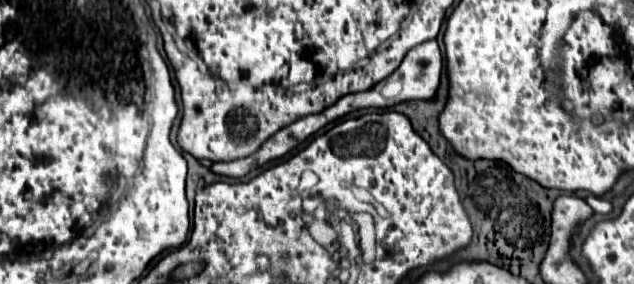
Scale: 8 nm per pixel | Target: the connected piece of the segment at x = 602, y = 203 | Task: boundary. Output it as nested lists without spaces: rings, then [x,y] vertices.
[[[588,194],[586,202],[588,202],[590,208],[592,208],[594,212],[598,212],[598,214],[608,214],[608,212],[612,210],[612,204],[610,204],[608,200],[604,200],[604,198],[600,198],[600,196],[594,196],[594,194]]]

